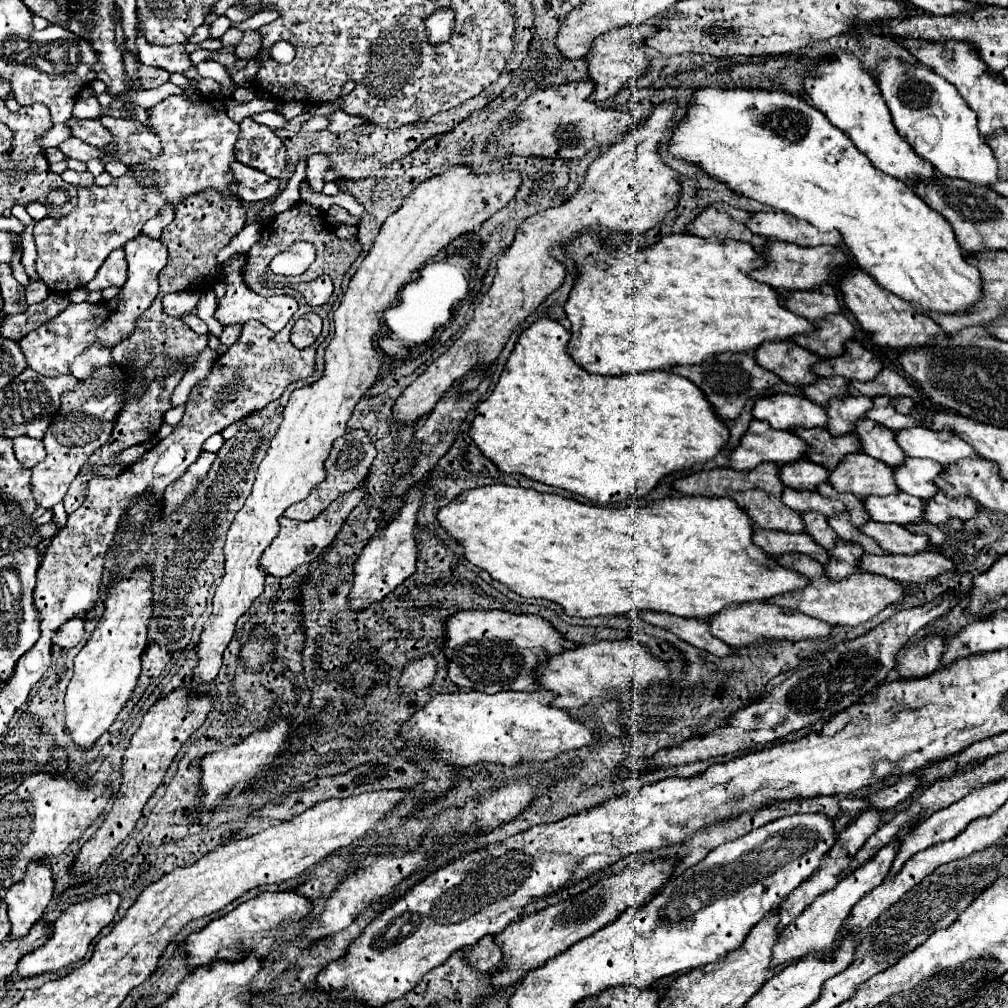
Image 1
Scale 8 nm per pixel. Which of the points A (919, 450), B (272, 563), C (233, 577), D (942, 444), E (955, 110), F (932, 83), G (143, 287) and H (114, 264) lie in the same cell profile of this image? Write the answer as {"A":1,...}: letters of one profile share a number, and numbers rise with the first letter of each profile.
{"A":1,"B":2,"C":3,"D":1,"E":4,"F":4,"G":5,"H":6}

